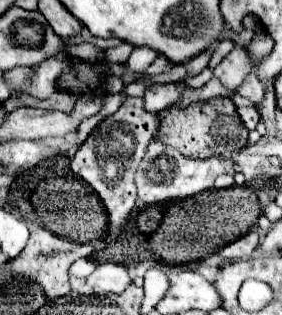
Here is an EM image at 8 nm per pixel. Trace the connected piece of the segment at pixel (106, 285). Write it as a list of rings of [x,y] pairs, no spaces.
[[[115,263],[99,264],[95,272],[87,278],[87,284],[97,295],[119,294],[131,283],[131,277],[123,265]]]

